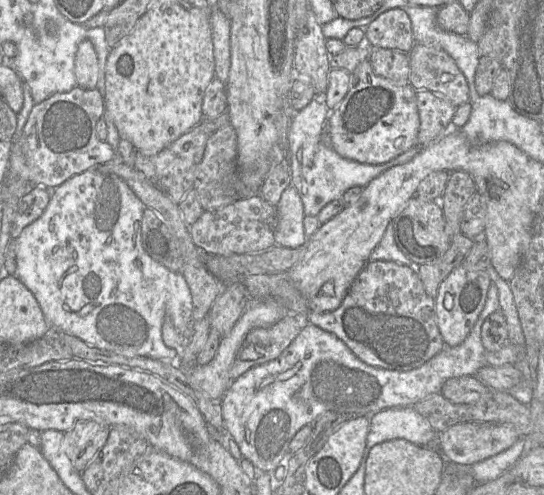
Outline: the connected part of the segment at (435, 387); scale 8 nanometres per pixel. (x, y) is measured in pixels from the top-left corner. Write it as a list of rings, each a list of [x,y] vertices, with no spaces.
[[[476,321],[460,345],[445,346],[428,362],[410,371],[387,370],[367,365],[334,334],[309,323],[277,359],[253,367],[231,382],[221,398],[225,432],[233,437],[243,457],[250,460],[256,468],[265,472],[274,471],[289,452],[289,444],[295,434],[305,425],[313,424],[325,413],[335,412],[352,419],[371,417],[389,408],[413,407],[426,396],[440,393],[448,379],[475,376],[480,368],[486,366],[486,349],[481,341],[482,323]]]

